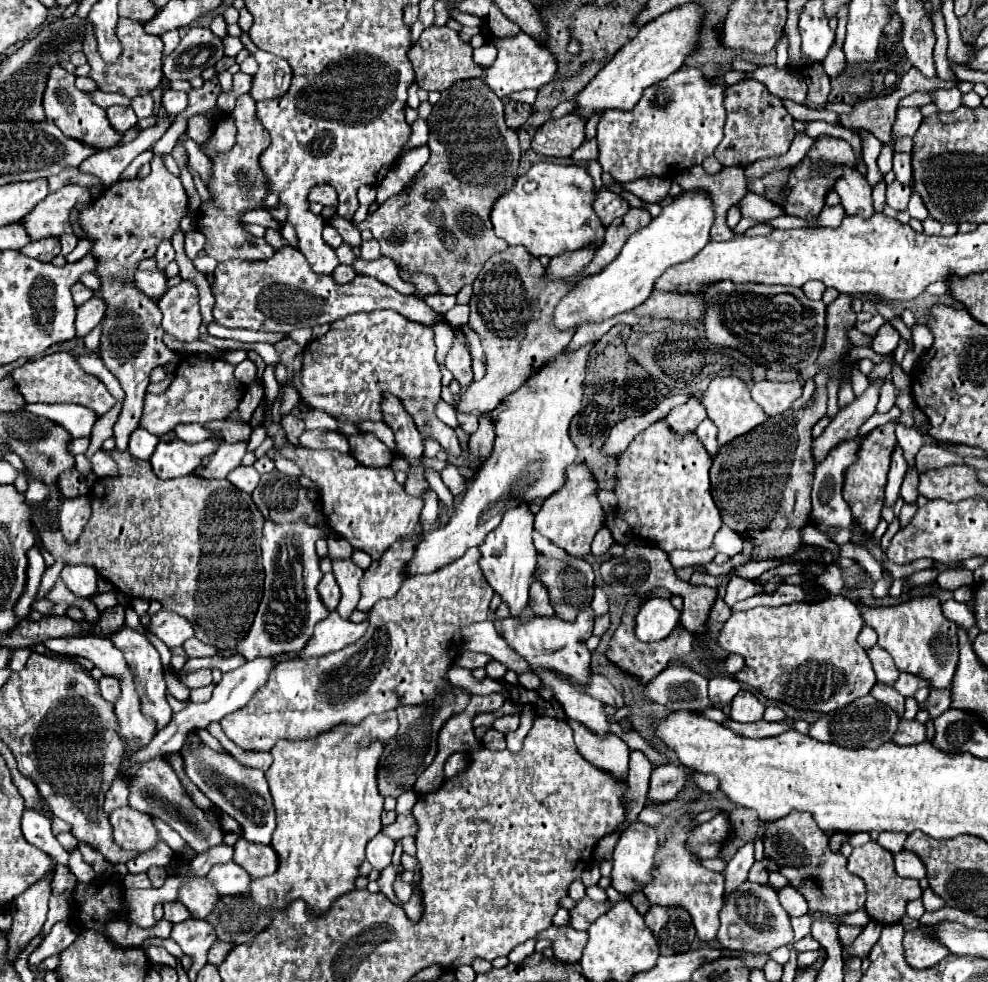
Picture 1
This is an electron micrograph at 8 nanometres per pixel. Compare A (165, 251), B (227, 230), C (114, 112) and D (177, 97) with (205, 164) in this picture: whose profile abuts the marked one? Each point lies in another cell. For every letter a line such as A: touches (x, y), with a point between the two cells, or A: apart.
A: apart
B: touches (211, 167)
C: apart
D: apart

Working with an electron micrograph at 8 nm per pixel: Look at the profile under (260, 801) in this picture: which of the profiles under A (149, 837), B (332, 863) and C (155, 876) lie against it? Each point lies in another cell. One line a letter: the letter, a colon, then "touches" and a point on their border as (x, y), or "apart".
A: apart
B: touches (273, 806)
C: apart

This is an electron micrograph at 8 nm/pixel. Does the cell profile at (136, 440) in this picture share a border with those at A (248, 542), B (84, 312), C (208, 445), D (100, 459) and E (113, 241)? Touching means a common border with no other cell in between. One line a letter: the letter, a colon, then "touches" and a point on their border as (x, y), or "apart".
A: touches (135, 459)
B: apart
C: touches (155, 449)
D: apart
E: touches (130, 436)

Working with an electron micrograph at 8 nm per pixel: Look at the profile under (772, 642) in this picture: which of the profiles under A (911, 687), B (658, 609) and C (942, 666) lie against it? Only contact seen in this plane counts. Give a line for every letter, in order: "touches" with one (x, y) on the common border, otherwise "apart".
A: apart
B: apart
C: touches (859, 612)

